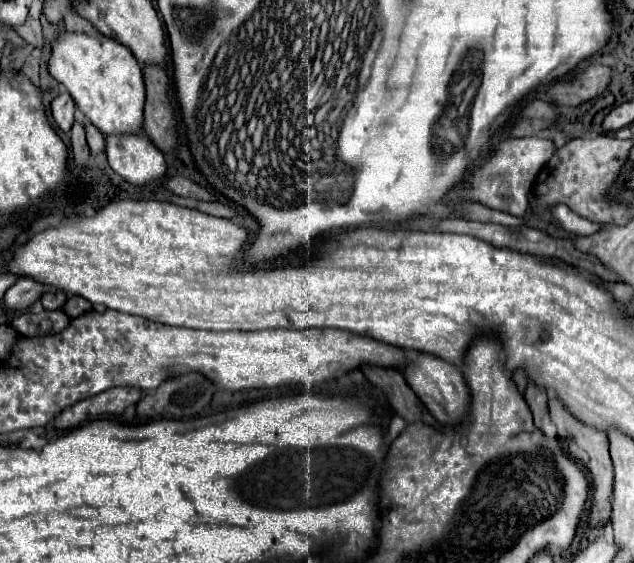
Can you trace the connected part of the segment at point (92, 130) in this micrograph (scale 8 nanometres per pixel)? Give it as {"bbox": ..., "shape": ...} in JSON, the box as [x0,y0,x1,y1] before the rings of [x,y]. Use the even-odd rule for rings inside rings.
{"bbox":[84,121,106,153],"shape":[[[84,121],[84,129],[86,129],[86,141],[88,141],[90,151],[92,151],[92,153],[102,153],[104,147],[106,147],[104,135],[102,135],[90,121]]]}

